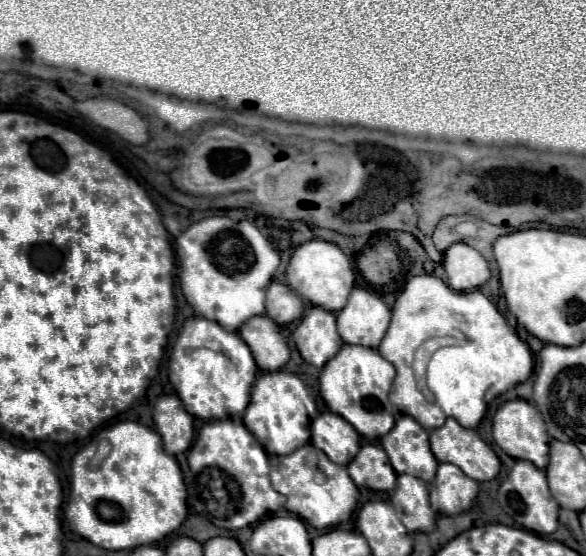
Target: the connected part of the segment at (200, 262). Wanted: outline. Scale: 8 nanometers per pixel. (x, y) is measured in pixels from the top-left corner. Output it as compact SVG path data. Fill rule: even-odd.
M225 216L205 218L175 240L175 252L181 264L179 284L195 314L221 322L227 330L239 330L245 318L265 314L265 286L281 258L253 222L233 222Z

